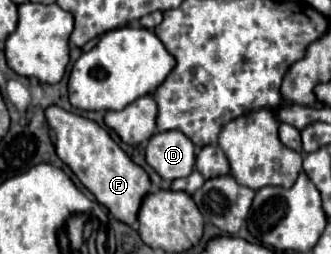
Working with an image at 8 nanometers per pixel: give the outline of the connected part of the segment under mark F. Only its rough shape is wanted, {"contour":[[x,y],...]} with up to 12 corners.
{"contour":[[47,107],[59,159],[127,225],[149,175],[95,121]]}

